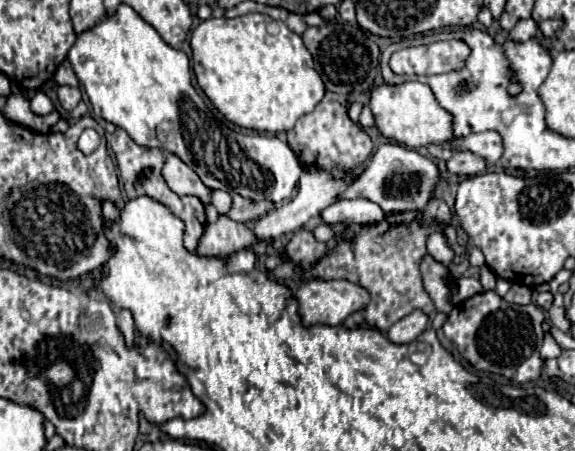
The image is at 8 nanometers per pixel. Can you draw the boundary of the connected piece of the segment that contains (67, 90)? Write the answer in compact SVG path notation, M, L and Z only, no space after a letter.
M58 87L58 99L64 111L72 111L80 101L80 89L78 87Z

